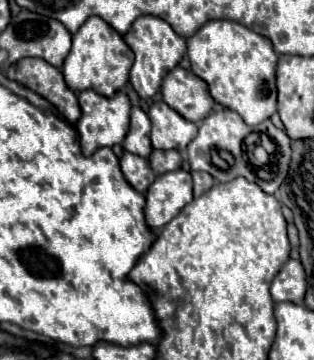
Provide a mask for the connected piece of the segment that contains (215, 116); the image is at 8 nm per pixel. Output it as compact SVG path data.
M217 109L217 111L211 111L203 123L199 125L199 131L195 135L195 139L187 145L187 159L189 159L189 165L193 171L207 171L209 175L213 175L219 183L227 183L227 181L233 181L235 177L245 177L249 181L255 181L265 193L275 193L281 185L281 181L285 179L285 173L287 169L279 169L279 175L277 179L271 179L271 181L263 181L259 179L251 169L249 165L241 159L241 143L243 139L251 133L251 131L257 131L257 133L267 133L279 147L287 147L287 169L289 169L289 157L291 157L291 149L289 149L289 137L277 129L271 121L263 121L261 125L255 125L255 127L249 127L235 111L231 109Z

